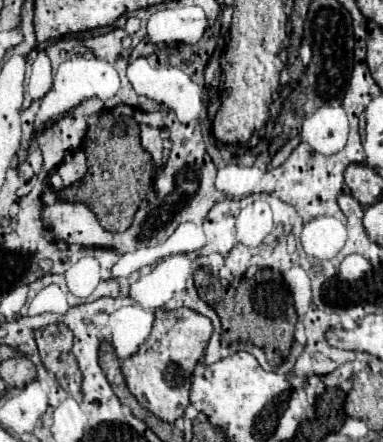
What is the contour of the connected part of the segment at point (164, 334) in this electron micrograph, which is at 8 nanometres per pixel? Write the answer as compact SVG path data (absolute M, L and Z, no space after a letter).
M190 308L156 310L152 334L134 356L122 362L122 374L126 378L128 390L146 410L150 410L160 420L172 424L190 404L188 394L192 372L204 356L204 344L208 344L210 334L212 322Z

